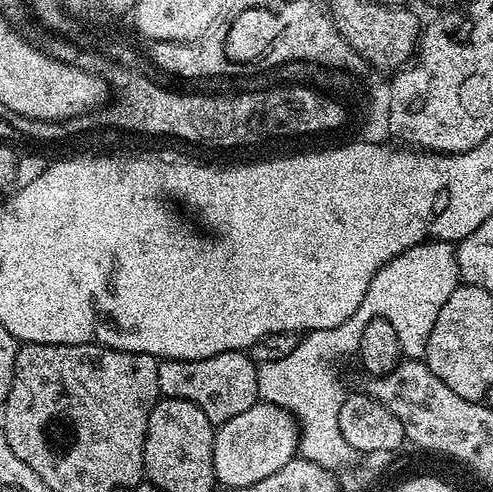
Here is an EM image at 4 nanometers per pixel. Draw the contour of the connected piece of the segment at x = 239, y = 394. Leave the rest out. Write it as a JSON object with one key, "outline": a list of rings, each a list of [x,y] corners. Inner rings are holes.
{"outline":[[[243,351],[223,352],[201,360],[170,360],[164,358],[158,363],[158,386],[160,387],[161,397],[194,402],[194,406],[198,406],[198,410],[202,410],[202,414],[206,414],[206,418],[213,426],[219,426],[230,418],[250,410],[250,406],[258,403],[260,391],[256,377],[257,371],[257,361],[252,361],[248,354]]]}

